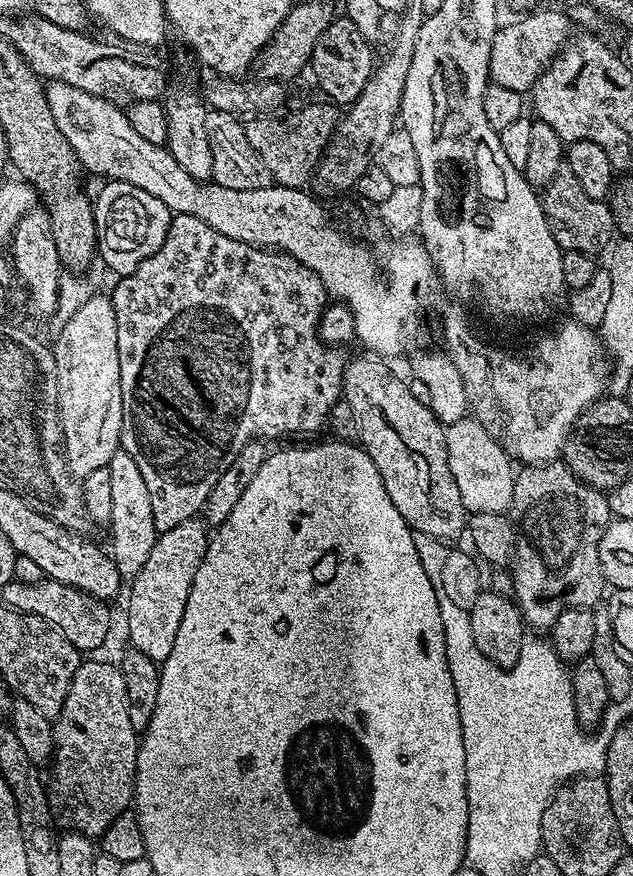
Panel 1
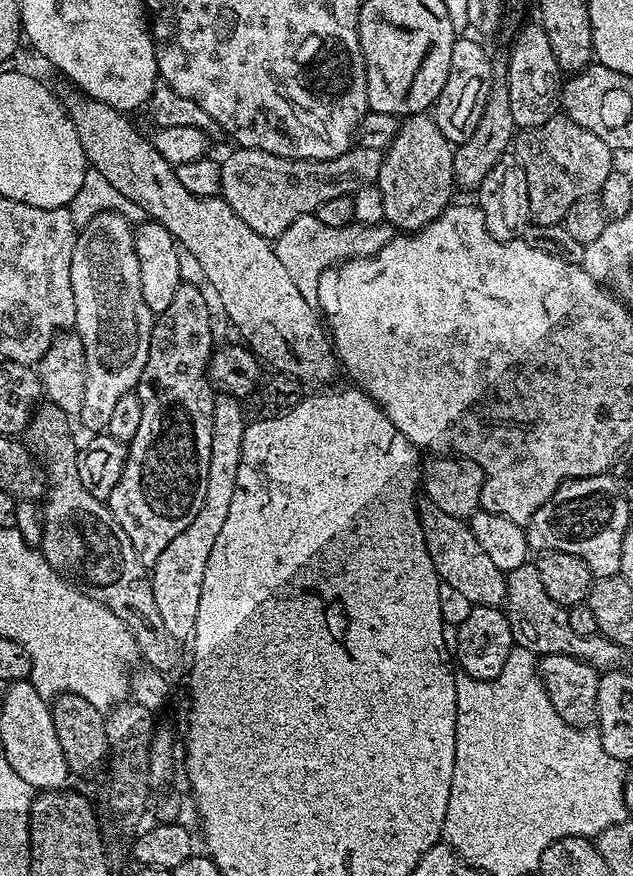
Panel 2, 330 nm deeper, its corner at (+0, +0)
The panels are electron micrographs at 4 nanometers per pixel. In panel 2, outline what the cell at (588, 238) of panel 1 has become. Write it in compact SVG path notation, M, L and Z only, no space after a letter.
M563 114L552 116L542 126L523 129L515 137L514 155L526 174L526 190L530 194L528 215L537 226L563 222L566 210L578 198L597 195L602 182L614 171L614 149L606 146L598 134L590 134L590 130Z

